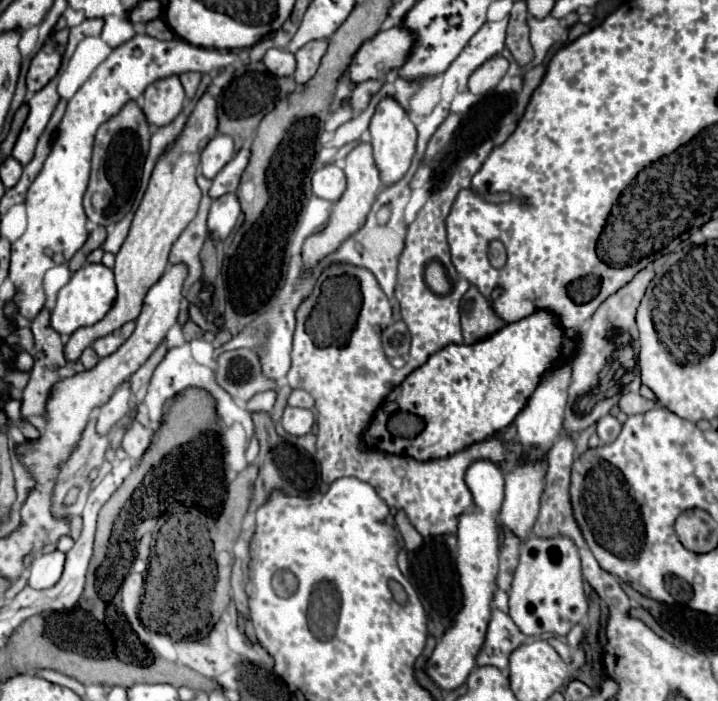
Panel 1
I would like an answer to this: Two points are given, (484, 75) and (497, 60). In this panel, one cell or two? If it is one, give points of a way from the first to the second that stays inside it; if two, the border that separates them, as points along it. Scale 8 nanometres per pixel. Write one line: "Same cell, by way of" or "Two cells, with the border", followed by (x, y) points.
Same cell, by way of (490, 75)

